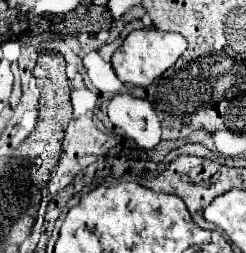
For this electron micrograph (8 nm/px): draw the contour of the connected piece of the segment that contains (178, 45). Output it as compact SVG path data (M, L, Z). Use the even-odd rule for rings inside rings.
M152 27L152 29L136 29L124 39L124 43L112 55L112 67L114 67L118 79L124 85L146 87L180 59L180 55L186 51L186 45L188 43L180 33L160 31L156 27Z

